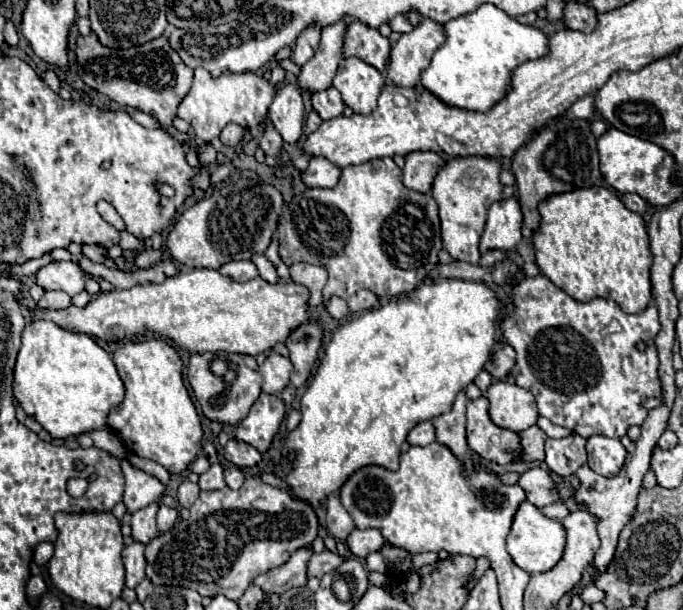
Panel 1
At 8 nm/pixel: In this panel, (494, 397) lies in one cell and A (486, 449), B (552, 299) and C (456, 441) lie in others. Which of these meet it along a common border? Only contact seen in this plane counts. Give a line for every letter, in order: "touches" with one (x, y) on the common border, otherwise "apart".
A: touches (493, 421)
B: touches (532, 395)
C: apart

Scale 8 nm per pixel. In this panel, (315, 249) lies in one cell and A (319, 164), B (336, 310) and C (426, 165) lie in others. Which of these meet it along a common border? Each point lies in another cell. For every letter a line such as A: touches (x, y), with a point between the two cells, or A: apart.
A: touches (328, 187)
B: touches (338, 297)
C: touches (409, 187)

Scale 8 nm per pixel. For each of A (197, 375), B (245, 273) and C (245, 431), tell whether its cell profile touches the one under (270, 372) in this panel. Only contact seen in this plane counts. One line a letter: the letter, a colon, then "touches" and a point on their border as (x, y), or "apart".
A: touches (261, 378)
B: apart
C: touches (270, 393)

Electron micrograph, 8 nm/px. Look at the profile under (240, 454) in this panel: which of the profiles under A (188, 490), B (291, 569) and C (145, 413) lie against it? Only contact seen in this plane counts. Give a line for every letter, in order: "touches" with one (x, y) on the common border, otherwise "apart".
A: apart
B: apart
C: apart

